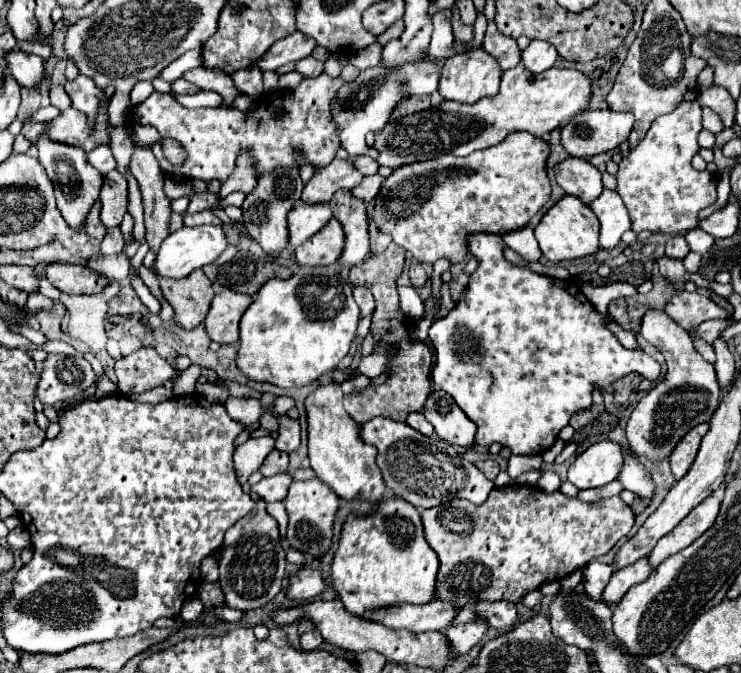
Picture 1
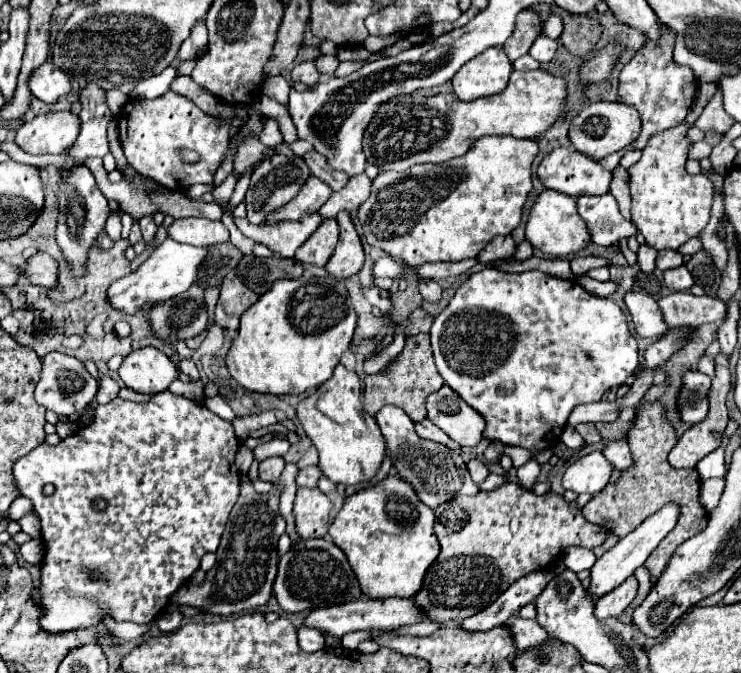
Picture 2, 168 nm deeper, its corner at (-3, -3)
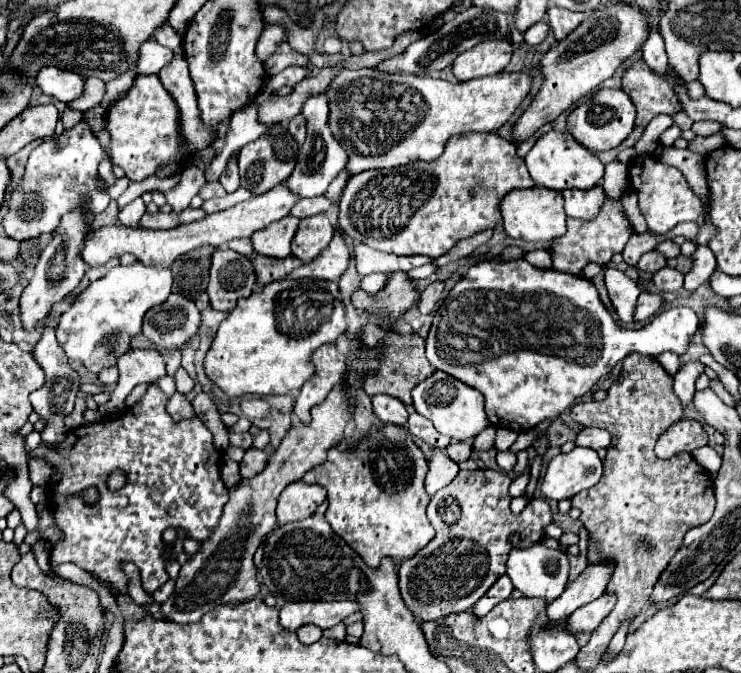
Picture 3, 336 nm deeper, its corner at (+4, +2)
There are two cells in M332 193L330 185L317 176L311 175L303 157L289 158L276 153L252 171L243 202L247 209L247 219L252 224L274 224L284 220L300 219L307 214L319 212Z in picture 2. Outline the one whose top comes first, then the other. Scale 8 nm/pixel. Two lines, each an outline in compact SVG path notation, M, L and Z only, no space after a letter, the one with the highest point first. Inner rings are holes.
M276 153L271 158L265 159L255 171L252 171L250 176L250 184L243 200L247 209L247 219L254 225L267 223L271 215L287 207L287 204L295 199L310 175L303 157L289 158Z
M310 175L303 188L287 207L279 209L275 215L267 219L267 223L274 224L284 220L296 220L307 214L319 212L325 201L330 199L333 190L330 185L317 176Z

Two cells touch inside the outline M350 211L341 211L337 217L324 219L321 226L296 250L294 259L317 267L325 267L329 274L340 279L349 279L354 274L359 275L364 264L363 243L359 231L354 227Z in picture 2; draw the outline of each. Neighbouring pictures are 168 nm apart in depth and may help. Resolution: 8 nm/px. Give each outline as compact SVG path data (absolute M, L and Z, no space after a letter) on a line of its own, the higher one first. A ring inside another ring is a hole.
M350 211L337 213L339 225L338 245L326 263L325 270L340 279L349 279L354 274L359 275L364 264L363 243L360 241L359 231L354 227Z
M335 217L324 219L321 226L296 250L294 259L317 267L326 267L339 239L339 225Z

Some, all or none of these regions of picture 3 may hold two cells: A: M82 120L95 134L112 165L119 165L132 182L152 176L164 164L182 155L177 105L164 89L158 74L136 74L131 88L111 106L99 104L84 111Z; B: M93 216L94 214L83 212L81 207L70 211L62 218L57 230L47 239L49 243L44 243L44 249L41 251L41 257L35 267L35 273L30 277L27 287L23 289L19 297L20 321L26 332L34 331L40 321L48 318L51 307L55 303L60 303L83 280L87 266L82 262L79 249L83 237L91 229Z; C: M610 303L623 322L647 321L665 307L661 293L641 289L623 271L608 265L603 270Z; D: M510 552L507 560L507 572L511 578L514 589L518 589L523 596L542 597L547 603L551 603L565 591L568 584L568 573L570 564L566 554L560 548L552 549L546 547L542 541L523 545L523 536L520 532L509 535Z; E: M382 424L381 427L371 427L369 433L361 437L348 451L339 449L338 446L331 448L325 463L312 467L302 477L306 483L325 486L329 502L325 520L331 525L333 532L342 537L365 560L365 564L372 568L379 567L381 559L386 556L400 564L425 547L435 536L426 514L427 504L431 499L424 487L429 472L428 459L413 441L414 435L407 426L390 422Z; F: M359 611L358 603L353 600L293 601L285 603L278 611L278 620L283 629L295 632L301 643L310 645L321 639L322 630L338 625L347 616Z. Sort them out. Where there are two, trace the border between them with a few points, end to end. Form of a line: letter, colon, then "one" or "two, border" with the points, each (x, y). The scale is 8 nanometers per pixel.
A: two, border (108, 106), (104, 114), (103, 124), (109, 136), (109, 144), (106, 151)
B: one
C: two, border (642, 289), (633, 305), (633, 320)
D: one
E: one
F: two, border (322, 629), (315, 624), (308, 623), (299, 626), (294, 631)

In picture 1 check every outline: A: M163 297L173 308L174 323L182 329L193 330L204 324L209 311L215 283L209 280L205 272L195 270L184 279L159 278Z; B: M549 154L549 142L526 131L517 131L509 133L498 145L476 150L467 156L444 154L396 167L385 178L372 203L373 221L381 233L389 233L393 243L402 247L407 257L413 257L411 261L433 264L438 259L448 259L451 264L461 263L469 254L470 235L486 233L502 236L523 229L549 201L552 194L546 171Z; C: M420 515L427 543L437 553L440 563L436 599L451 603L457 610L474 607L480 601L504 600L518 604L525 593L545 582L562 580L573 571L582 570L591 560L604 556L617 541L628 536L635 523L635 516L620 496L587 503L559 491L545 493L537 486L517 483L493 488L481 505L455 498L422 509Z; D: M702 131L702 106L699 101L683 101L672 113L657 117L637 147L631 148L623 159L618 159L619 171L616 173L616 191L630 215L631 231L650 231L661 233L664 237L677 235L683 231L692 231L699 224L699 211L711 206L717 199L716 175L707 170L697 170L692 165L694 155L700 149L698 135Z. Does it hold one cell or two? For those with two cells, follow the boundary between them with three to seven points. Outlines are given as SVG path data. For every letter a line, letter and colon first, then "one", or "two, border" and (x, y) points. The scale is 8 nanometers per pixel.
A: one
B: one
C: one
D: one

